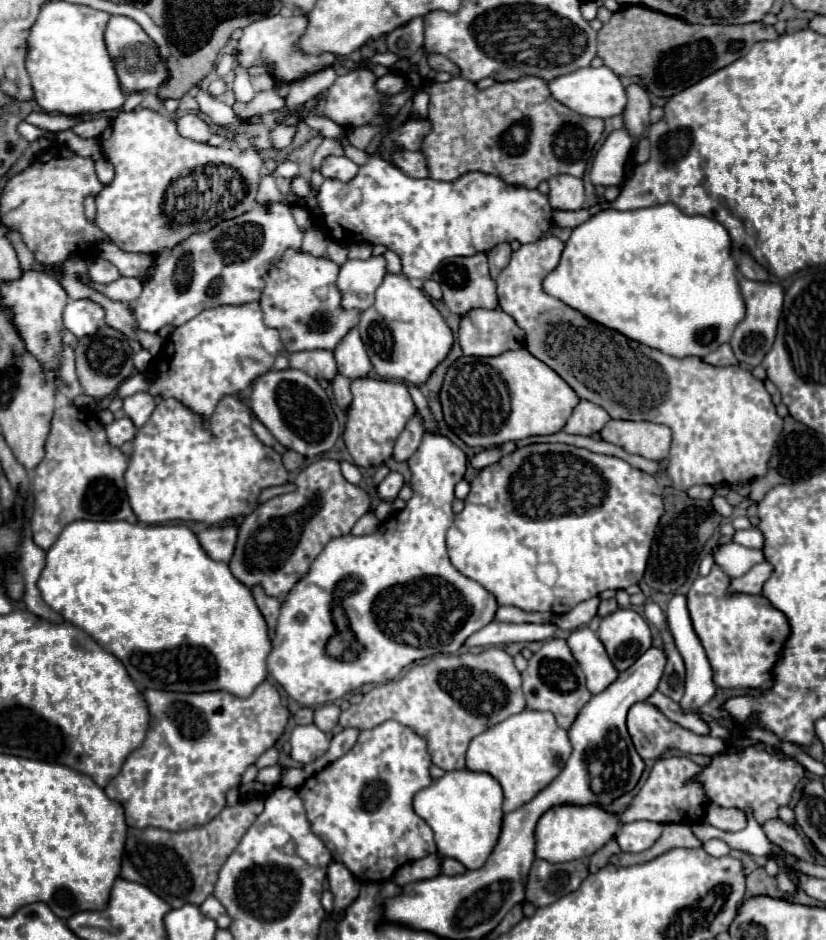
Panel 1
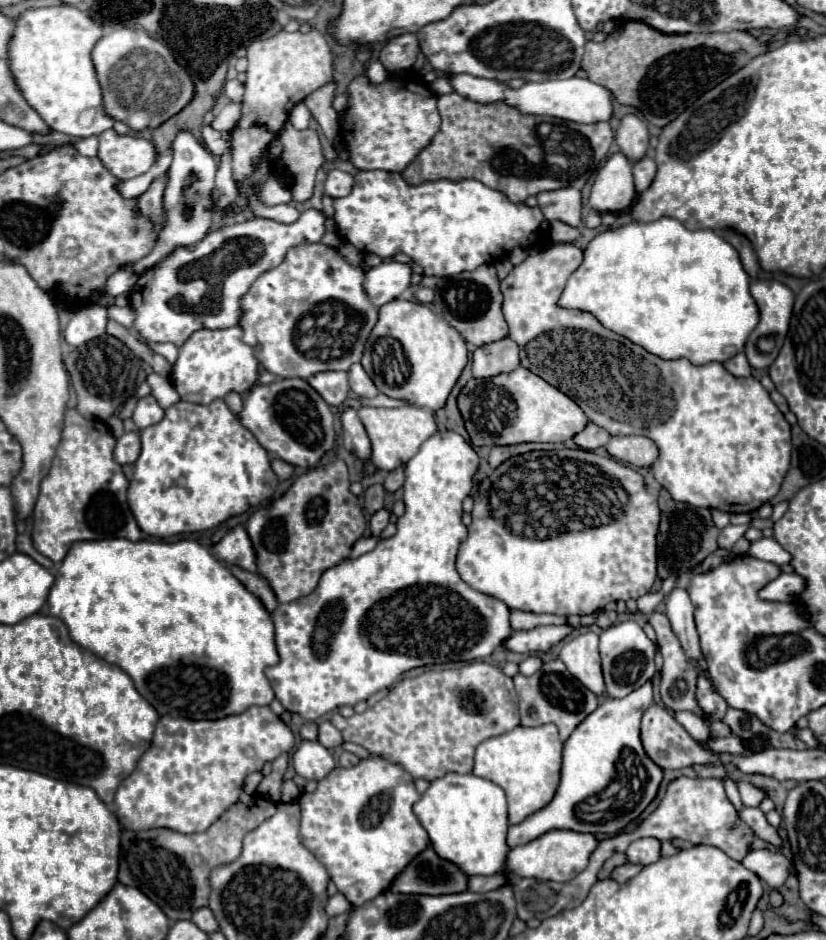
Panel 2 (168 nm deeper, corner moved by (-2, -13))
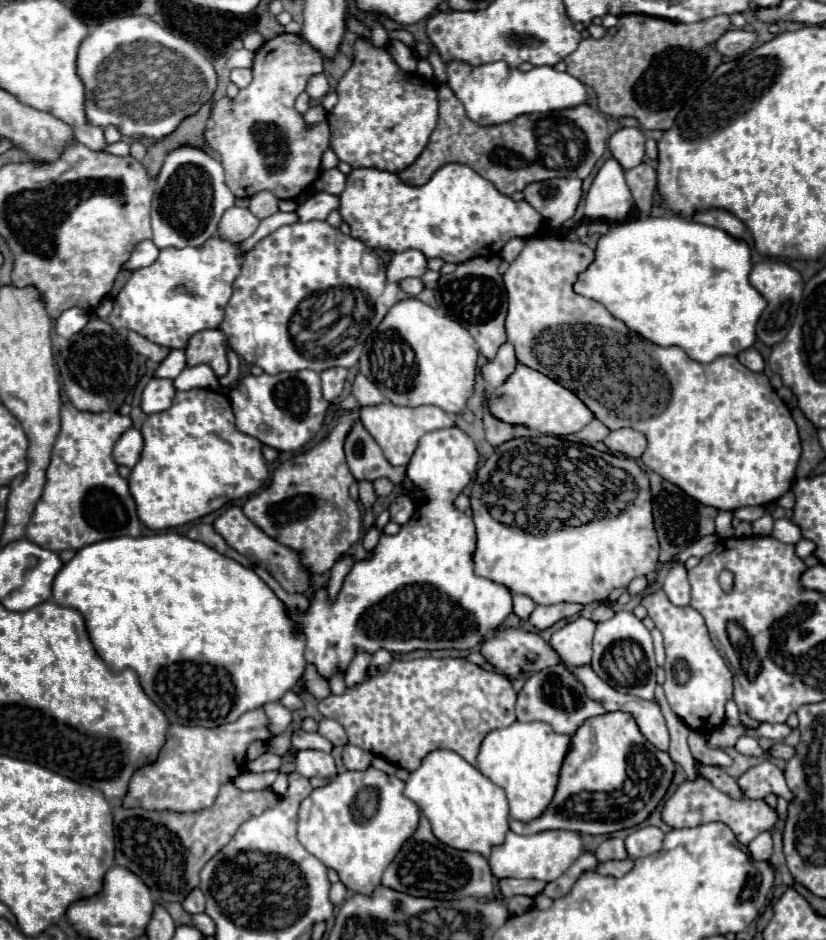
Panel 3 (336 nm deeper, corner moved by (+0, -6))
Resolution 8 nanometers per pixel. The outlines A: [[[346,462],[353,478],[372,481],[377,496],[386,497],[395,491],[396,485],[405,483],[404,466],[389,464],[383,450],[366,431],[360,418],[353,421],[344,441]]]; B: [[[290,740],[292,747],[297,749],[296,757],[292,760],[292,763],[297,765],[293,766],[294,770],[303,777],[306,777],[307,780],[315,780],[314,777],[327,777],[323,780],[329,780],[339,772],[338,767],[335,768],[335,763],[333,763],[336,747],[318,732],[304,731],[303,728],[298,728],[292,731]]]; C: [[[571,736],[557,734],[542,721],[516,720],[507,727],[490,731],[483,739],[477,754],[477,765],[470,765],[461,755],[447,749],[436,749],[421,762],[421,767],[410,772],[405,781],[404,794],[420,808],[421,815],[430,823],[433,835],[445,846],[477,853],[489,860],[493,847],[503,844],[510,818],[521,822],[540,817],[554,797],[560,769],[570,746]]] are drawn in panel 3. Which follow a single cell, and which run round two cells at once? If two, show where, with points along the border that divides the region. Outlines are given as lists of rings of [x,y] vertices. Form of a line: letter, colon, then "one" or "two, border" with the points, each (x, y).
A: two, border (372, 482), (377, 477), (384, 476), (396, 484)
B: two, border (297, 751), (303, 748), (316, 748), (333, 753)
C: two, border (476, 766), (504, 791), (510, 817)

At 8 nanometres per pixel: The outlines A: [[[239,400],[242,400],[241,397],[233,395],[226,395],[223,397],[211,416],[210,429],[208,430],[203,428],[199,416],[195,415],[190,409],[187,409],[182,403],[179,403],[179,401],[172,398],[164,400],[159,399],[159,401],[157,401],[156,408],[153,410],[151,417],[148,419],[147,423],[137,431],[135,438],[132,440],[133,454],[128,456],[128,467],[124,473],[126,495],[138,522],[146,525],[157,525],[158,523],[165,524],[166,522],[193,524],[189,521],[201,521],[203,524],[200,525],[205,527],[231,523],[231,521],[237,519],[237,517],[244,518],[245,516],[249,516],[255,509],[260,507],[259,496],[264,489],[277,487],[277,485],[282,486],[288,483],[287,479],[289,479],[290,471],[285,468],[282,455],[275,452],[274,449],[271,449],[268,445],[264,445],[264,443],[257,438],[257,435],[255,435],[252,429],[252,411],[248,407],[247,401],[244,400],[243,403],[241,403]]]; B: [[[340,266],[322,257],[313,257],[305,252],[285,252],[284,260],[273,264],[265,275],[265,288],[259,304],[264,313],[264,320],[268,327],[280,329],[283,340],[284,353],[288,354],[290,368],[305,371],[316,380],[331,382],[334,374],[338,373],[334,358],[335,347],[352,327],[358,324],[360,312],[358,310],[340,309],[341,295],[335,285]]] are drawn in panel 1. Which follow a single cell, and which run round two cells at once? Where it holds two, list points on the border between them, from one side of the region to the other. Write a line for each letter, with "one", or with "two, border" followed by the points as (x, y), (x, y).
A: one
B: two, border (331, 351), (326, 348), (312, 348), (296, 350), (288, 354)

